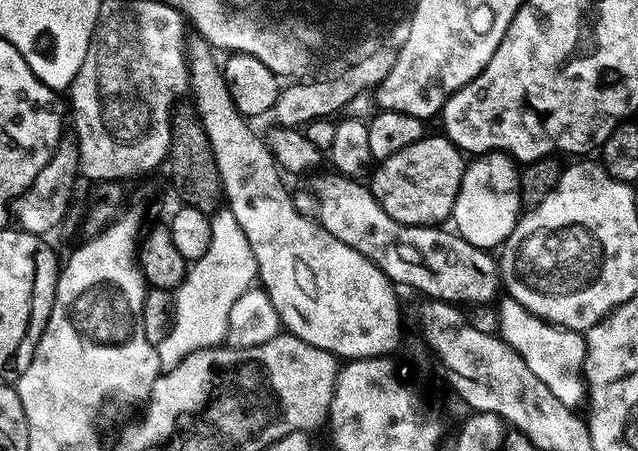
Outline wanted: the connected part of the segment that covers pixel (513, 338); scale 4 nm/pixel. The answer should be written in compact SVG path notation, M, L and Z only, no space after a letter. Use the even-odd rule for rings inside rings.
M504 297L498 303L500 327L498 335L512 346L538 381L546 384L546 389L562 401L562 405L576 409L579 403L586 399L586 378L584 375L584 358L588 352L585 336L578 331L565 327L557 327L530 313L518 301ZM504 299L504 300L503 300ZM501 302L501 303L500 303Z

